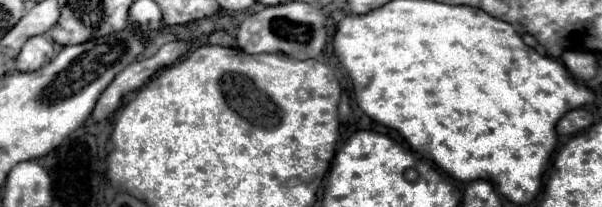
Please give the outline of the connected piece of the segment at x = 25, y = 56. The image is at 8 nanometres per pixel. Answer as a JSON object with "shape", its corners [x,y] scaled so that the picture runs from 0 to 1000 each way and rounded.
{"shape":[[[78,169],[51,179],[28,266],[28,343],[61,343],[88,285],[88,198]]]}

